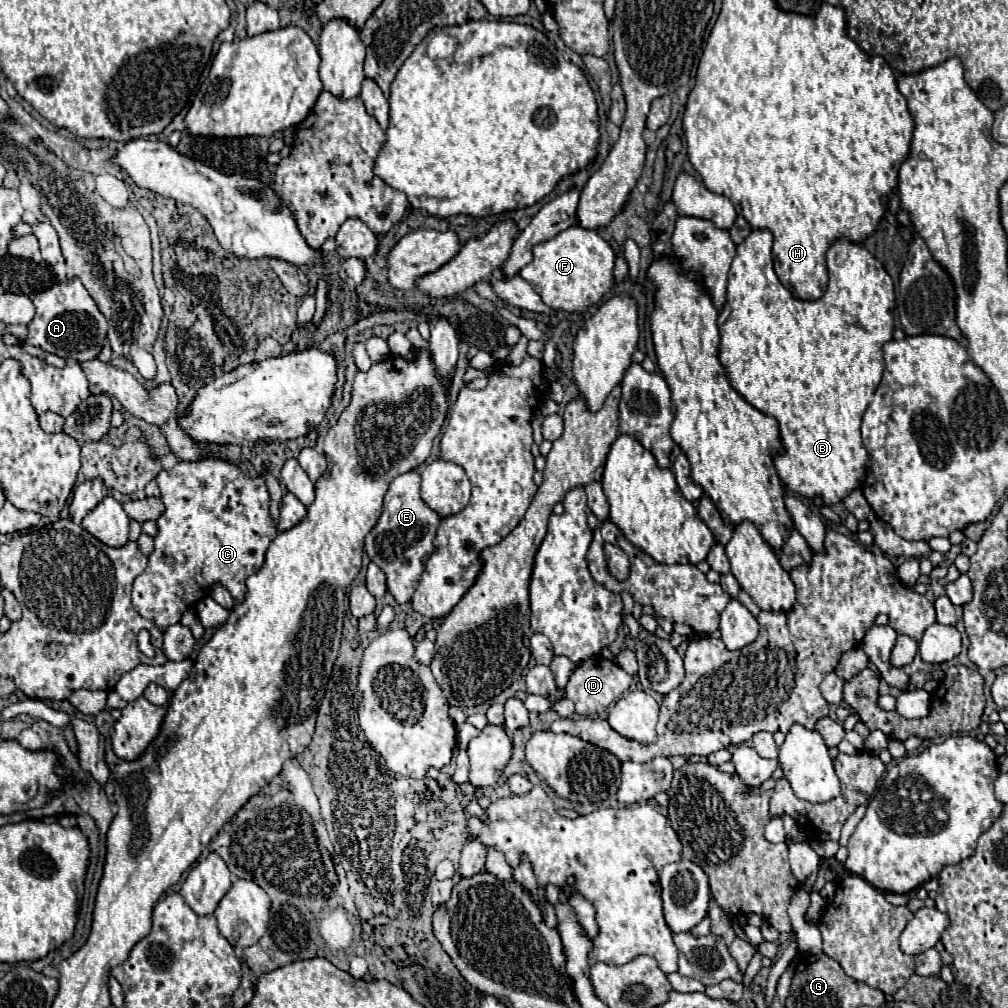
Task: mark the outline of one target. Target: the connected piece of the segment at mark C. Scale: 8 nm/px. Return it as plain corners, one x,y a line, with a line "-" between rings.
218,459
196,463
180,461
170,471
160,471
156,481
162,491
160,499
166,505
166,511
156,521
160,533
154,537
154,553
148,557
148,569
134,581
132,603
142,617
154,621
160,629
178,623
182,613
196,603
196,595
200,595
202,591
206,593
214,583
226,585
234,601
240,603
246,593
244,581
250,577
250,569
254,569
256,573
264,565
266,549
278,535
278,529
288,531
306,517
306,507
292,493
286,493
280,503
280,519
276,525
270,515
270,497
264,479
248,479
236,465

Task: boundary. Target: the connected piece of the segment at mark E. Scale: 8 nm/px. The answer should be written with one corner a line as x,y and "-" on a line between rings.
416,471
398,475
390,483
388,493
384,495
384,509
378,523
366,535
366,553
386,573
388,591
398,603
410,601
422,575
424,561
434,551
434,537
438,525
438,513
426,507
426,503
420,497
420,475

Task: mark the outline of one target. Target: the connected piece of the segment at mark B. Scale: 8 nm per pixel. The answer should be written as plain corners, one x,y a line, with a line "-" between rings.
754,229
738,245
738,251
736,251
736,257
732,261
730,275
728,275
728,297
726,297
726,305
722,307
722,311
718,315
718,327
720,327
720,337
722,337
722,341
720,341
720,361
726,367
726,373
730,377
730,383
734,385
734,389
752,407
756,407
758,411
762,411
766,415
772,415
778,421
778,425
780,425
780,443
782,443
784,451
780,451
780,453
774,455
774,467
776,467
780,479
784,481
784,485
790,491
794,491
798,495
804,495
808,499
820,495
826,505
836,505
852,489
860,487
862,481
864,481
864,477
866,477
868,451
864,449
862,439
860,439
860,423
862,423
862,415
868,409
868,405
870,405
870,401
872,401
872,397
874,397
874,393
876,393
876,389
880,385
882,373
884,373
882,345
892,339
892,331
894,331
894,317
892,317
892,309
894,309
894,283
892,283
892,277
886,273
884,265
868,249
864,249
860,243
854,243
854,241
850,241
846,237
840,237
826,251
826,265
828,265
828,277
830,277
826,293
820,299
816,299
816,301
802,301
802,299
794,297
780,283
780,279
776,277
776,273
774,273
774,261
772,261
772,243
774,243
774,237
772,237
770,231
766,231
766,229

